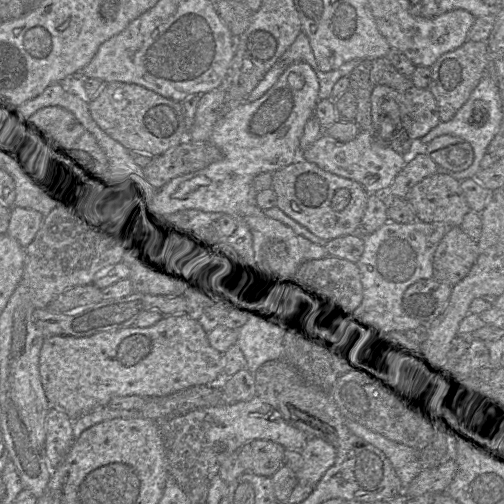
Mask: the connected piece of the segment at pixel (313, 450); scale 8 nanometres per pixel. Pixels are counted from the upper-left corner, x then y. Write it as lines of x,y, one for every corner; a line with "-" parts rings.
308,438
301,454
303,466
297,473
298,483
314,487
334,464
336,450
321,438

